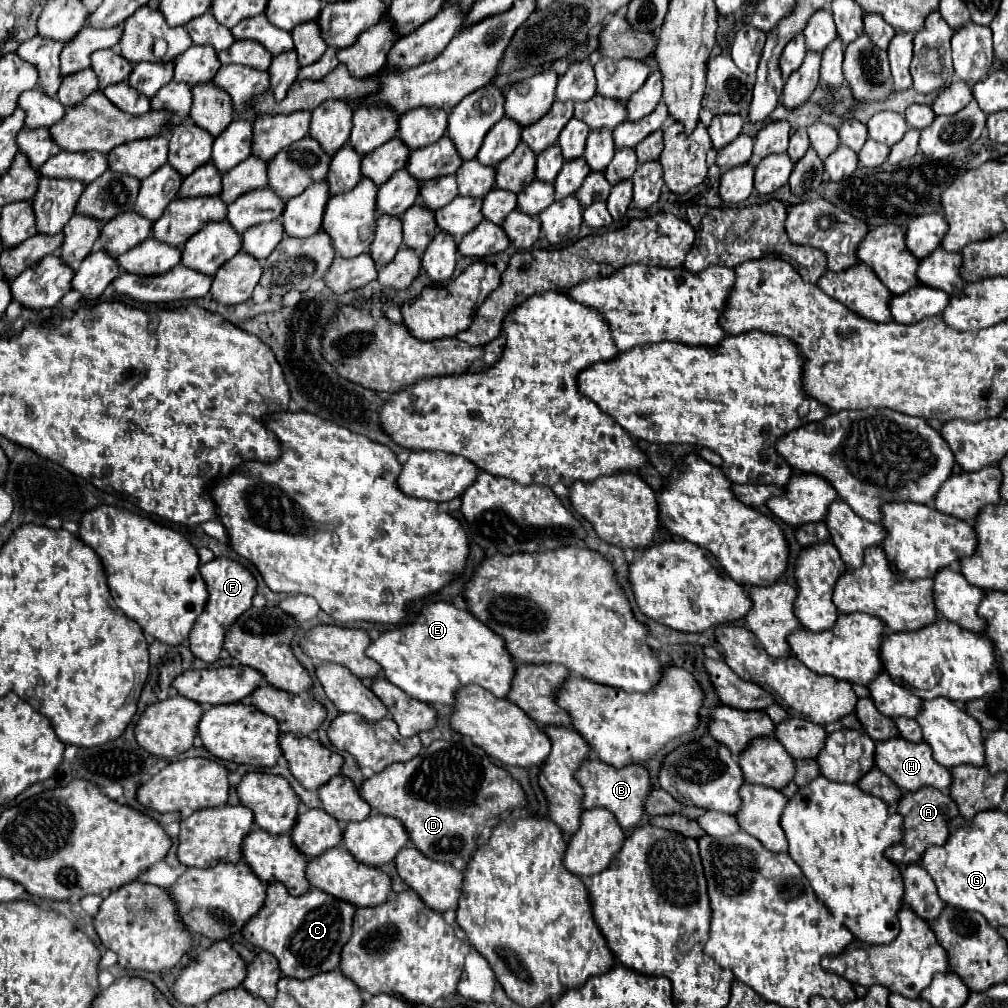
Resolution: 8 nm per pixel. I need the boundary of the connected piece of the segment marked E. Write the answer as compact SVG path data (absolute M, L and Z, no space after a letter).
M434 602L422 608L420 616L396 630L384 632L378 640L374 640L368 646L368 656L374 658L378 664L382 664L382 670L388 678L388 682L402 688L412 698L426 702L426 704L444 704L454 708L456 706L456 694L466 684L478 684L484 690L492 692L494 696L506 698L512 686L512 678L516 674L516 666L512 662L512 656L506 654L506 642L502 636L486 628L486 624L478 622L468 610L458 610L454 604L448 602Z

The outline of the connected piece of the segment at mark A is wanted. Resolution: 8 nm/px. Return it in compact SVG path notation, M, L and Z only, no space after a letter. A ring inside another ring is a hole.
M920 788L918 792L904 794L902 800L898 802L898 814L904 816L904 826L906 826L904 848L902 848L902 844L896 844L886 850L886 858L890 858L898 866L918 864L922 860L926 848L946 844L946 840L950 836L950 820L954 816L960 816L958 804L952 800L952 796L944 794L936 788Z

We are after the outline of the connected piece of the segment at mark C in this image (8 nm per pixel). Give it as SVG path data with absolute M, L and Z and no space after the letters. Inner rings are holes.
M270 882L262 912L248 920L242 934L254 946L274 954L284 976L306 980L340 966L340 950L352 936L354 910L354 904L328 896L318 888L302 896L290 896L282 882Z

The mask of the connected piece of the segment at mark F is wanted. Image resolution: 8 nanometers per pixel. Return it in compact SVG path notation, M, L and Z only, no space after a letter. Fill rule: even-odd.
M214 558L212 562L202 564L200 574L208 586L210 598L204 612L194 622L188 642L196 658L212 664L220 658L220 652L224 650L224 636L230 630L230 626L238 620L238 616L246 612L246 608L252 606L252 598L256 594L256 578L250 574L248 568L230 558Z

